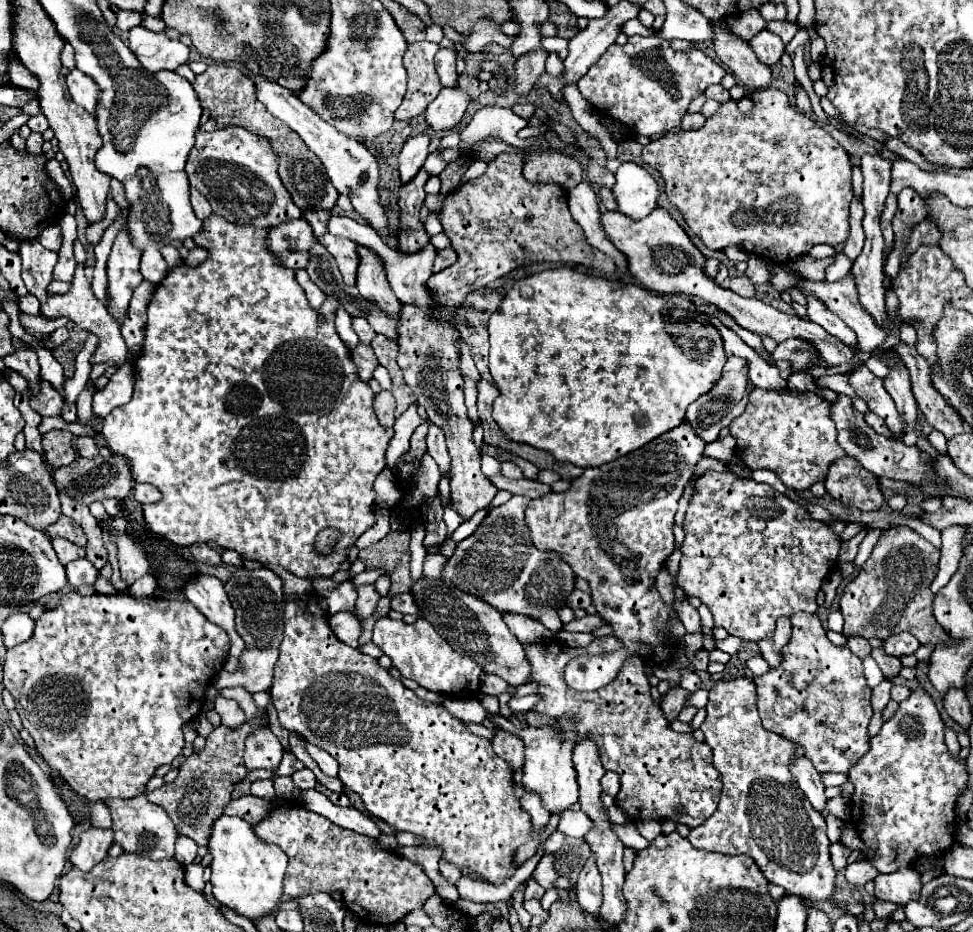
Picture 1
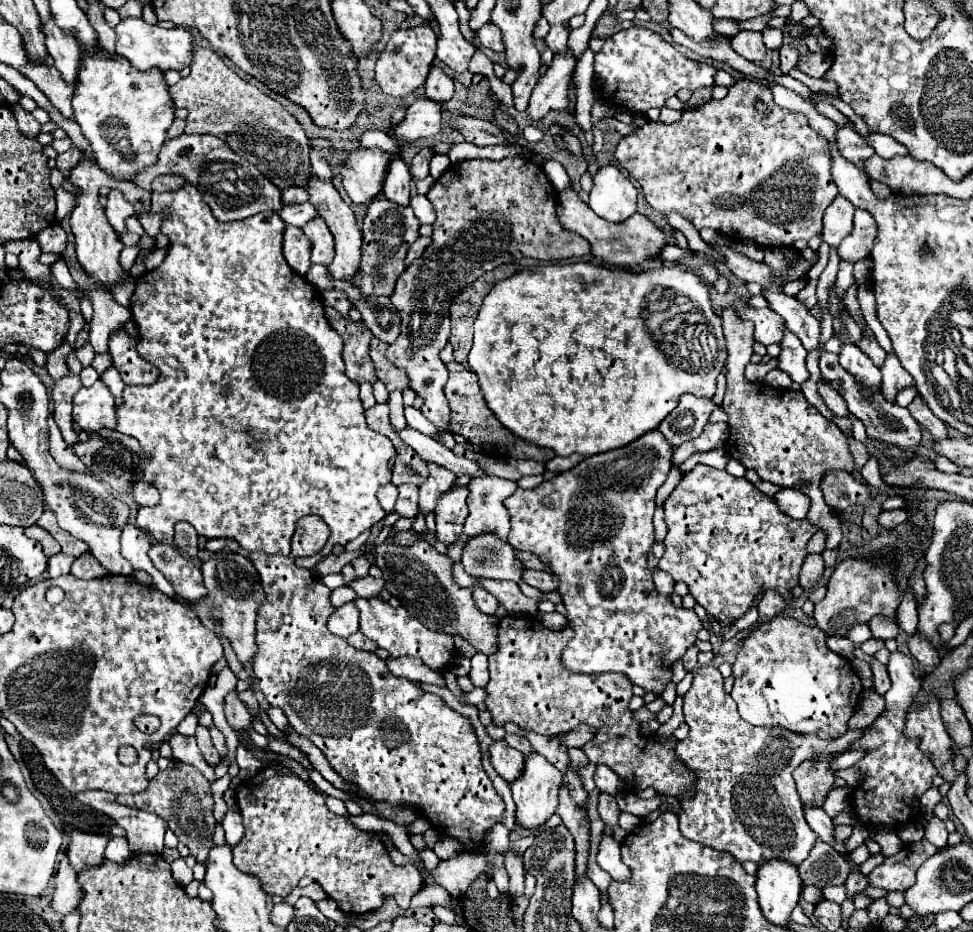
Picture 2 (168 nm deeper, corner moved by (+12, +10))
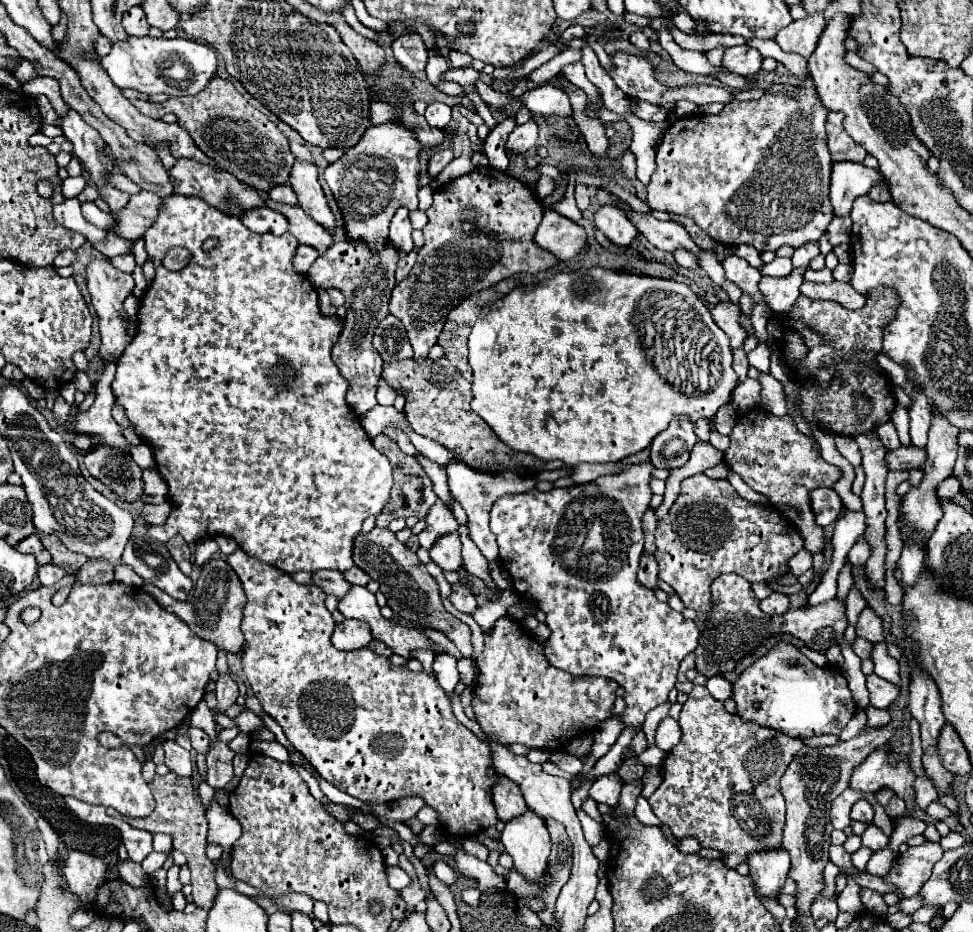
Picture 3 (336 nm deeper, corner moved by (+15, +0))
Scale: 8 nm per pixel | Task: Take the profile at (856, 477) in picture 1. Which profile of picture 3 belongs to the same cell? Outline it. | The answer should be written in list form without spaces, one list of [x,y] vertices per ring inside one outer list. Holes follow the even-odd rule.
[[[816,489],[812,491],[812,511],[816,515],[816,523],[822,527],[828,527],[832,523],[836,523],[842,515],[844,503],[840,499],[840,495],[834,489]]]

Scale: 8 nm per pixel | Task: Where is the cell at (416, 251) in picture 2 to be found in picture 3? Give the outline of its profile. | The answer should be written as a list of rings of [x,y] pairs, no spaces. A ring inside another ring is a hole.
[[[410,251],[408,255],[402,255],[402,257],[400,257],[398,269],[396,269],[396,279],[398,279],[398,281],[402,281],[402,279],[410,273],[414,261],[416,261],[416,251]]]

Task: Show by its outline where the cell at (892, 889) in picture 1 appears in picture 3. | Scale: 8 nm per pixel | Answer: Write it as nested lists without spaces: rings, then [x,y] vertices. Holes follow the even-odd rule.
[[[924,843],[918,847],[908,847],[908,851],[896,857],[884,881],[896,887],[896,895],[900,899],[914,897],[918,895],[924,881],[930,877],[932,867],[940,859],[942,853],[944,851],[938,843]]]

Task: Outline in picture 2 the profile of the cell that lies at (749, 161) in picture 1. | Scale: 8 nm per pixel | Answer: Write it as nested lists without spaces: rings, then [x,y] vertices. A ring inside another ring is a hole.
[[[739,79],[721,101],[711,99],[699,107],[685,109],[681,119],[671,125],[649,121],[621,139],[615,159],[641,185],[647,203],[659,213],[677,211],[691,219],[697,229],[711,227],[733,241],[751,239],[759,247],[787,247],[795,239],[821,235],[823,213],[839,193],[831,177],[827,139],[815,133],[803,113],[781,109],[775,105],[771,89],[751,79]],[[755,99],[765,101],[771,109],[769,117],[763,117],[753,107]]]

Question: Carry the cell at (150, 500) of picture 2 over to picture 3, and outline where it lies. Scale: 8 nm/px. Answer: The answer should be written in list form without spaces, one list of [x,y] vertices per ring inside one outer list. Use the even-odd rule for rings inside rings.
[[[146,503],[144,509],[142,509],[142,513],[140,513],[140,517],[146,523],[154,525],[154,523],[164,523],[166,517],[168,517],[168,513],[170,513],[170,505],[168,503],[162,503],[162,505],[150,505],[150,503]]]

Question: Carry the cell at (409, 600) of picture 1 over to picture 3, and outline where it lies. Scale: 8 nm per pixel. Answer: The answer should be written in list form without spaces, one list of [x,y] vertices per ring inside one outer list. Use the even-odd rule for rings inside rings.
[[[316,571],[314,583],[328,595],[334,595],[336,599],[342,599],[352,589],[352,583],[344,579],[340,571]]]

